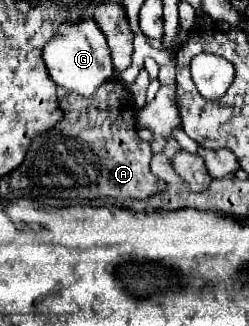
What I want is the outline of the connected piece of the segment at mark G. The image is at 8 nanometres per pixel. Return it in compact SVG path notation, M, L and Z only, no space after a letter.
M85 17L79 23L63 23L59 27L59 33L43 47L43 61L57 87L79 95L93 95L93 91L101 87L101 83L113 79L115 73L105 35L93 19Z

